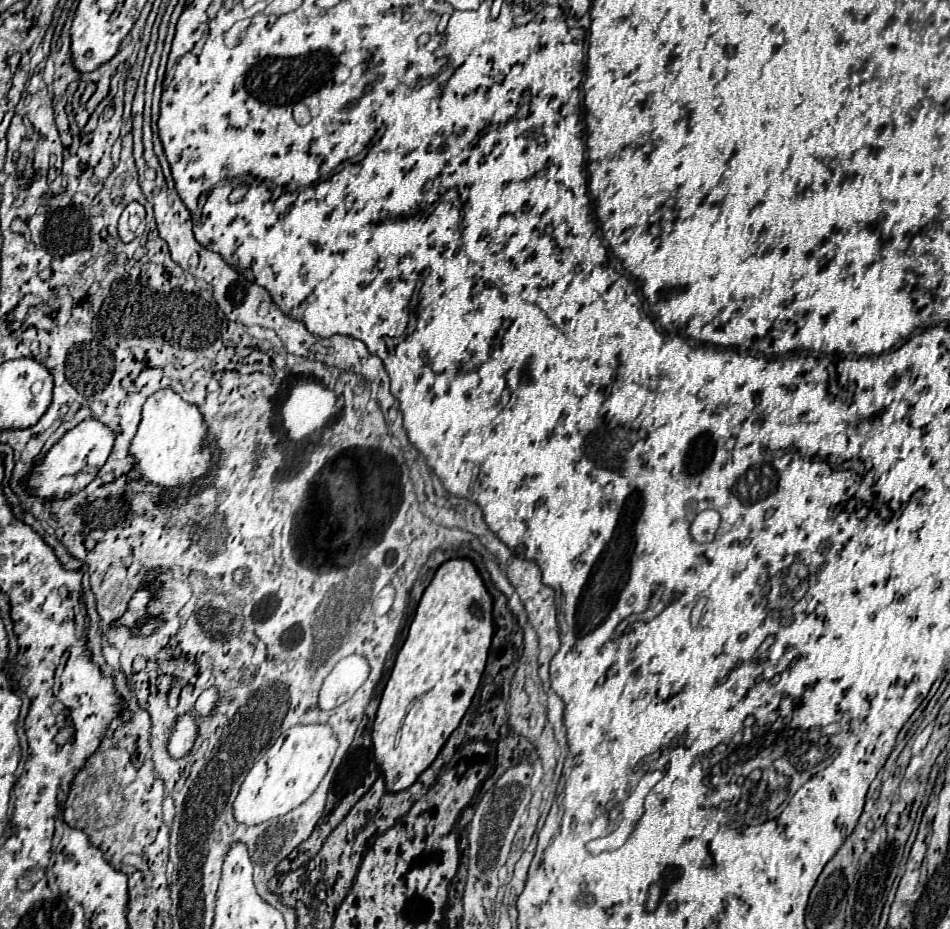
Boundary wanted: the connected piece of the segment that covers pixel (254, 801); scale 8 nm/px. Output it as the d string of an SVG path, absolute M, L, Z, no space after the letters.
M297 725L285 731L245 777L233 803L235 821L243 825L259 825L299 807L325 777L335 749L337 739L329 725Z

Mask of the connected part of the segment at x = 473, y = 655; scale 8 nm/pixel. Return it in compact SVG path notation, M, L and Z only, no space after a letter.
M469 559L443 563L425 589L372 726L375 761L389 793L399 793L419 779L467 713L493 637L491 607L491 595Z

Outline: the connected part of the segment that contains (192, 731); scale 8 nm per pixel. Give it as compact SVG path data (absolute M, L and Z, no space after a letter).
M183 715L183 717L177 721L175 731L171 733L169 753L171 753L173 757L183 757L183 755L187 755L187 753L191 751L191 747L193 747L195 735L197 735L197 727L195 727L195 721L193 721L193 715Z

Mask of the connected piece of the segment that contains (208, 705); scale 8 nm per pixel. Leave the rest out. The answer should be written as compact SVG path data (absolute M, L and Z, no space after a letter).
M215 689L203 691L195 703L195 713L197 715L211 715L213 707L215 707L215 701L217 701L217 691Z

